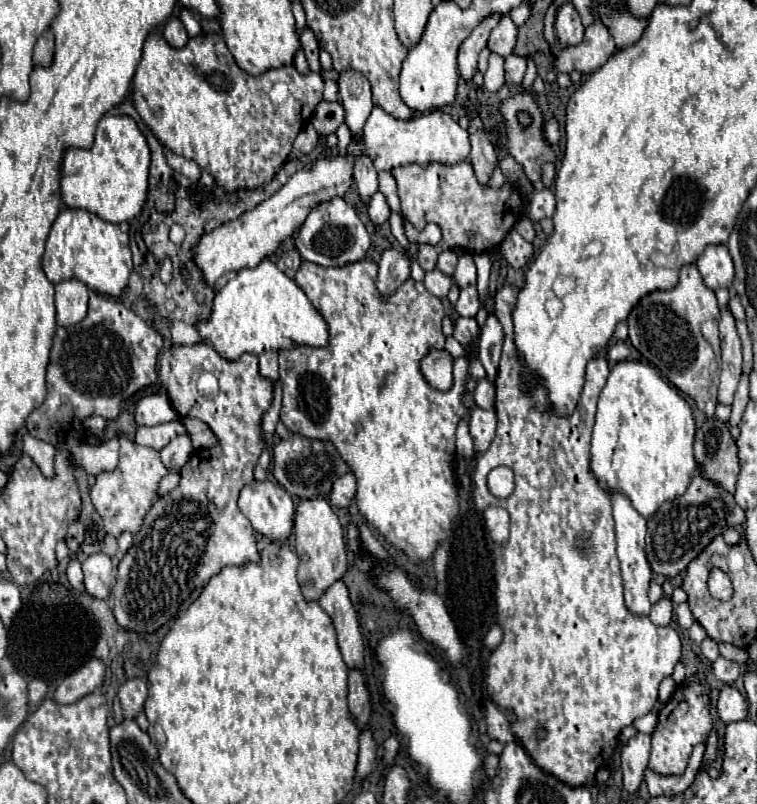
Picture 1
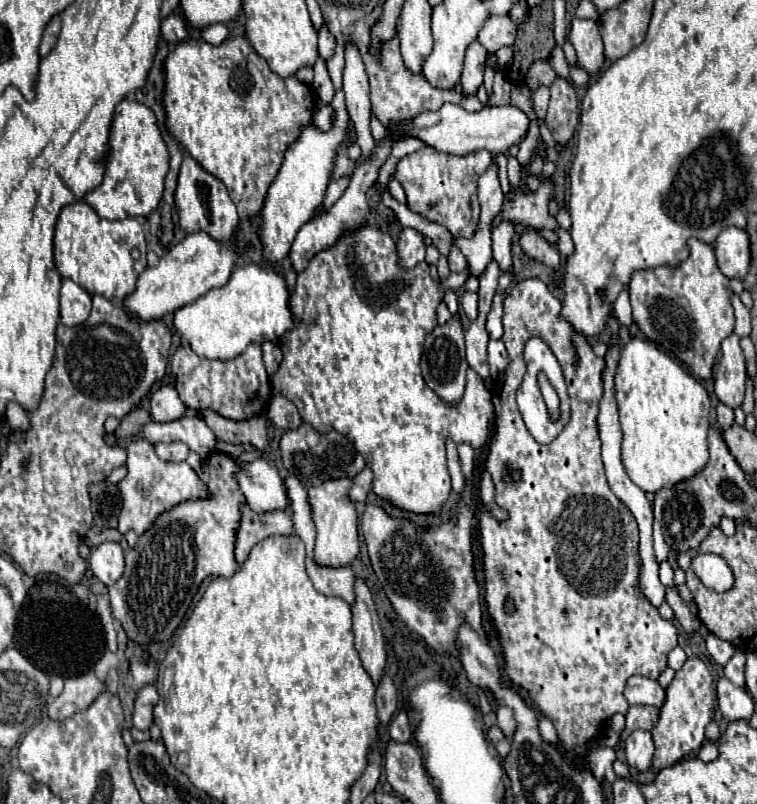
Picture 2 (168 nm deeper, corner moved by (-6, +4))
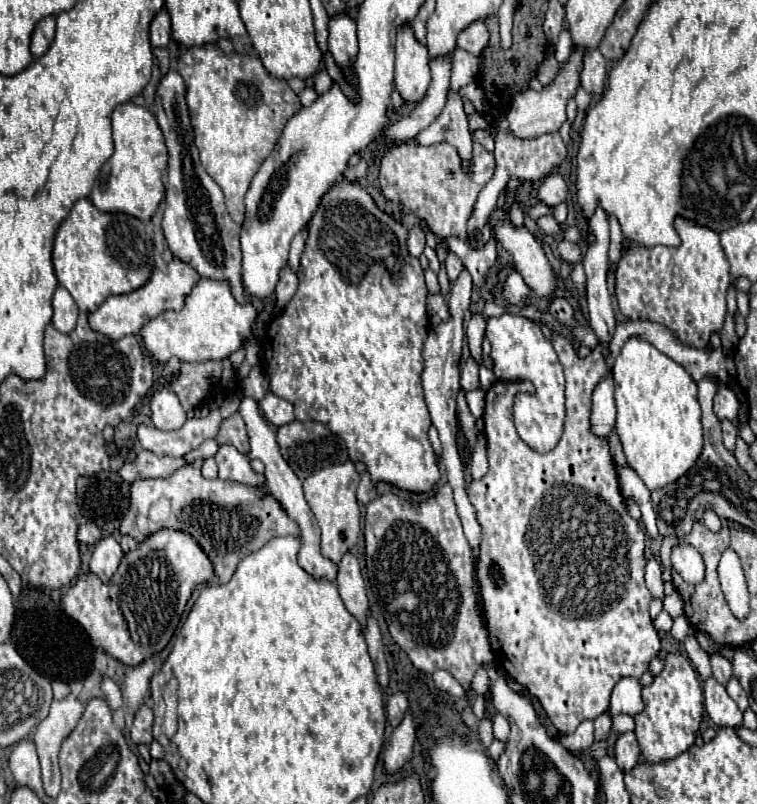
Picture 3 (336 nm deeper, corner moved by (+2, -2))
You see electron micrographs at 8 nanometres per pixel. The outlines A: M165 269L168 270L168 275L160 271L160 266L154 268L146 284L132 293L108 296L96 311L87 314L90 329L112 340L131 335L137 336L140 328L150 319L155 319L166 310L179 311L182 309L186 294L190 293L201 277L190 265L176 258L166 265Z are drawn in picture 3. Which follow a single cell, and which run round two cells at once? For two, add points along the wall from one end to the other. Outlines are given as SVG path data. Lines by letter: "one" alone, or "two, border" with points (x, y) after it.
A: one

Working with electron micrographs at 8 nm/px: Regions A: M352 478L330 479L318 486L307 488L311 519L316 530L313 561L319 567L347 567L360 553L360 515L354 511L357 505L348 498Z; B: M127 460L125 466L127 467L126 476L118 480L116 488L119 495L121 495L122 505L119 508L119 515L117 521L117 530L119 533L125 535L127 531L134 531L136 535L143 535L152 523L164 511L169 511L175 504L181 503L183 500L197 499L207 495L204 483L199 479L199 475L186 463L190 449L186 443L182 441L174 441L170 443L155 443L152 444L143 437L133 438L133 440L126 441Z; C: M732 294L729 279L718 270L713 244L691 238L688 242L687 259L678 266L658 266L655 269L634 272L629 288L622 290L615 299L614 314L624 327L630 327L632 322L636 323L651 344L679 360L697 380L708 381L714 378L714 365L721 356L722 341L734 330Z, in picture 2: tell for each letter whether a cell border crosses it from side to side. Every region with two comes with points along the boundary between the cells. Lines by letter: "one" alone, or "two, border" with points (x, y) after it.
A: one
B: two, border (154, 444), (155, 452), (164, 460), (185, 461)
C: two, border (628, 289), (628, 300), (633, 321)

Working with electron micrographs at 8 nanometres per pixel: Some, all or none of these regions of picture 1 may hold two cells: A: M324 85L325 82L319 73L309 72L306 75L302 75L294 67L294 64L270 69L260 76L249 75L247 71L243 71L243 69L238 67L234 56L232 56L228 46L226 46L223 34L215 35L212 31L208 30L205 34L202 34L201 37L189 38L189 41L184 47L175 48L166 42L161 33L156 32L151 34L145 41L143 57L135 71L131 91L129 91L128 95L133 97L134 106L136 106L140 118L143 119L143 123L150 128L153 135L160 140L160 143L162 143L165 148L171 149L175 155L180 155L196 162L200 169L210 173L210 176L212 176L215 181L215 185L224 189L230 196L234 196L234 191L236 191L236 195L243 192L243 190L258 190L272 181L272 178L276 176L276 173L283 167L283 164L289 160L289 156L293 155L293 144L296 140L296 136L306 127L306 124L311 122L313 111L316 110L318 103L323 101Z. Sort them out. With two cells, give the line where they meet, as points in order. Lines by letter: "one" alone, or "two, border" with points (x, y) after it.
A: one

